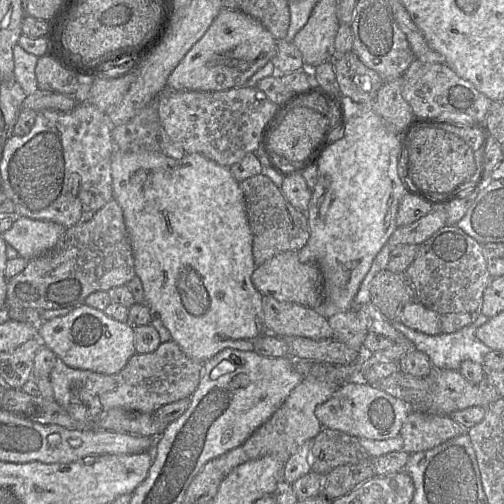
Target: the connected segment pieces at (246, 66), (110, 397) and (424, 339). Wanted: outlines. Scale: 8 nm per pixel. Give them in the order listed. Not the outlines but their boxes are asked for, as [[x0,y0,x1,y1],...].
[[166,7,278,92],[49,341,203,421],[390,313,491,370]]

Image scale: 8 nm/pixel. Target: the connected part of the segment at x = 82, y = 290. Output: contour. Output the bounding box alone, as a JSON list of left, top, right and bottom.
[5,199,134,311]

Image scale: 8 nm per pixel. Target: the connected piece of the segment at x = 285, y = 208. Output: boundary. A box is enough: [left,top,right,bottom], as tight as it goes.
[239,174,309,266]

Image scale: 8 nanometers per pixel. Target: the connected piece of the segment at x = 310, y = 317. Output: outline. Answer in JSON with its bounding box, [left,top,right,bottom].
[263,296,334,338]

